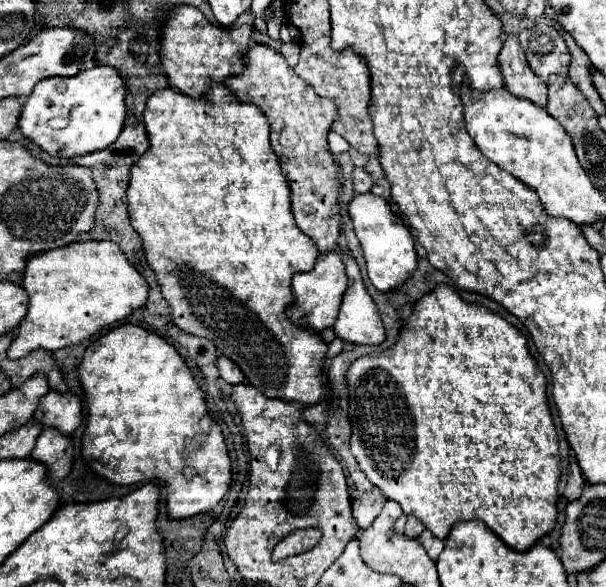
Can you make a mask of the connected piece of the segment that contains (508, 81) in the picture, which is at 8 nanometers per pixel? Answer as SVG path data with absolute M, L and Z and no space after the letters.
M509 35L499 53L499 67L503 73L505 87L517 95L525 97L537 105L547 105L547 85L529 69L525 53L519 45L517 35Z

